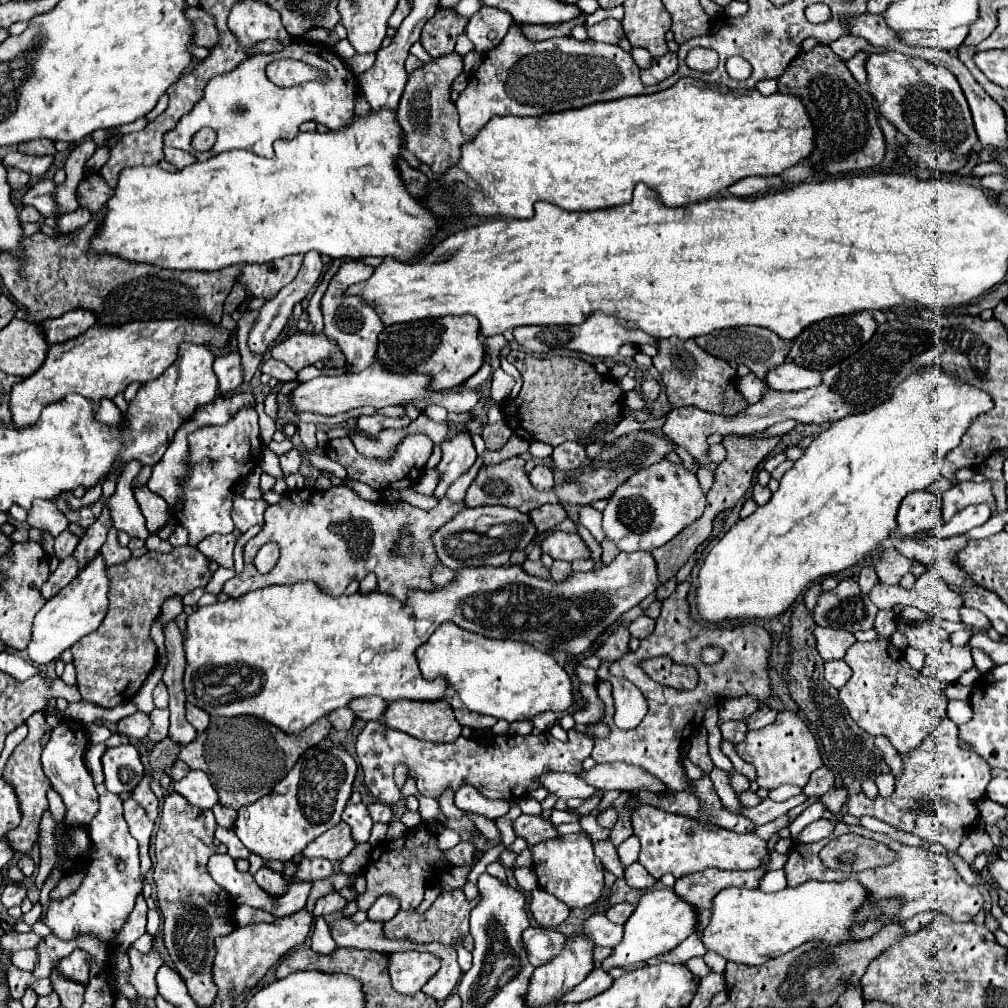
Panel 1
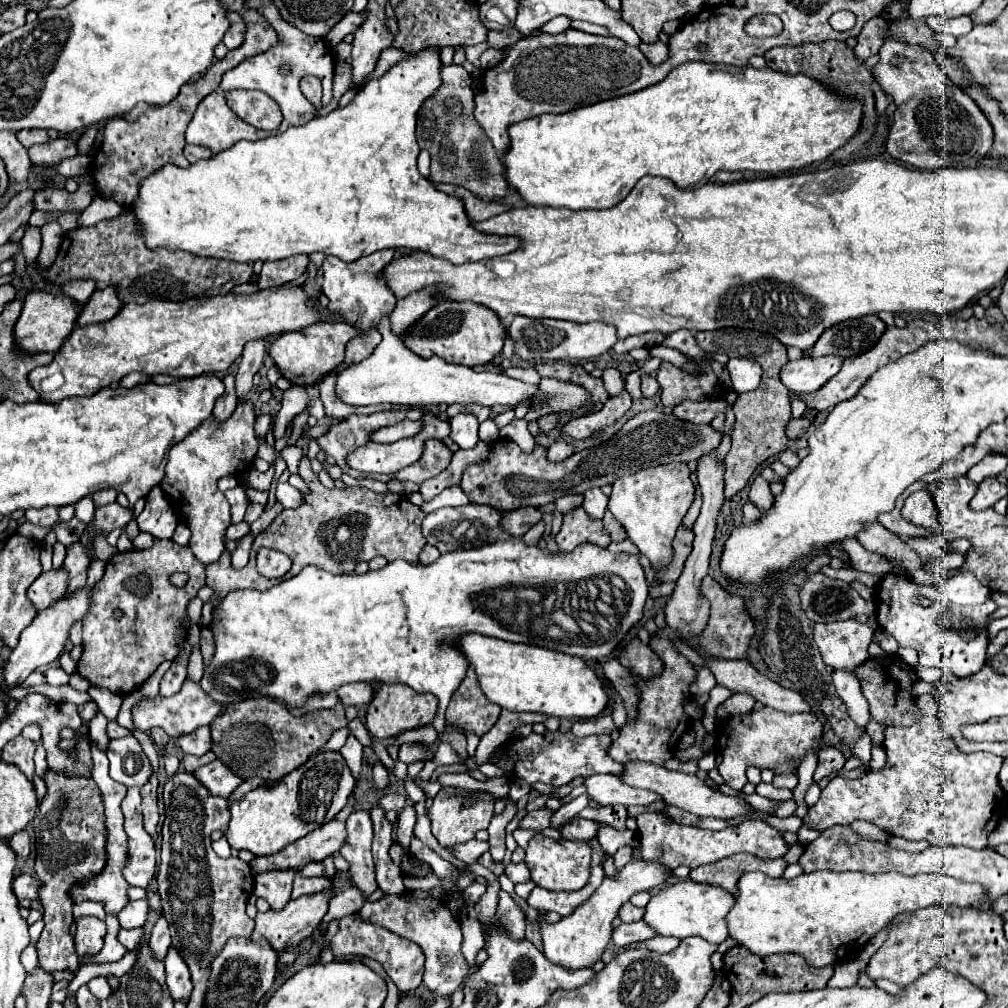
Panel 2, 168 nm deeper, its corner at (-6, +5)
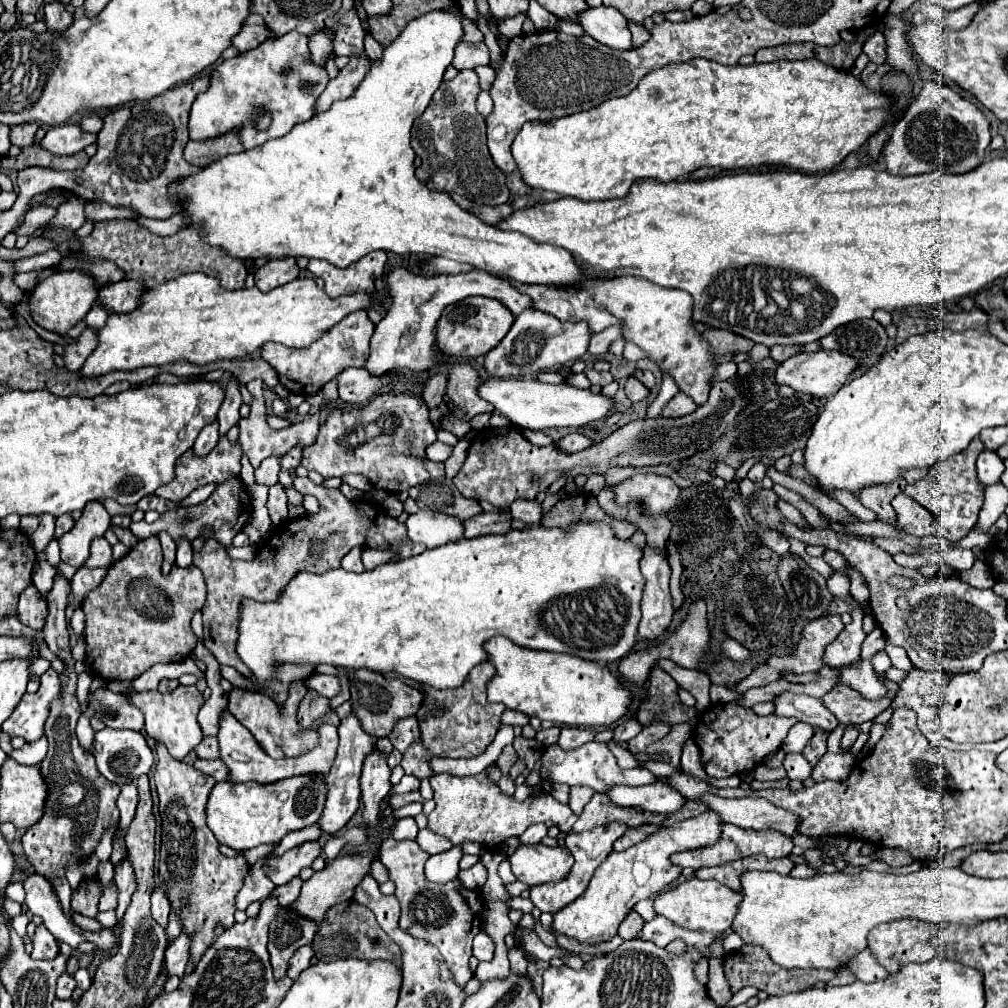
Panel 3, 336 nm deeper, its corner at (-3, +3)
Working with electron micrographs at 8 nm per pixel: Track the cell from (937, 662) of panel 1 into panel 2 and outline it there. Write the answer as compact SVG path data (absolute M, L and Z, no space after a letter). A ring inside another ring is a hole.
M886 574L874 588L876 602L876 620L882 630L896 638L898 646L910 646L918 652L920 666L934 666L956 676L976 674L986 664L988 648L988 618L996 612L996 604L986 600L976 606L960 606L950 602L940 588L916 584L904 574ZM916 596L926 596L932 600L928 608L922 608L914 602Z

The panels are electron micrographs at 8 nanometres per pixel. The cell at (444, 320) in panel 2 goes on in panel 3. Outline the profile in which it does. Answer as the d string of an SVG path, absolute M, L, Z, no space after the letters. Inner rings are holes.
M469 296L457 304L449 304L449 308L443 310L435 326L435 348L447 358L473 360L477 356L485 356L491 348L495 348L505 338L511 324L513 314L505 310L503 304L493 298Z

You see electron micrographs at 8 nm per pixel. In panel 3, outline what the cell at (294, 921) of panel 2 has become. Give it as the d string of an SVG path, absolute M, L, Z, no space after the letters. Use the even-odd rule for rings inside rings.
M359 854L359 856L343 856L343 858L337 858L337 860L331 860L327 862L327 866L321 870L321 872L315 872L313 878L309 878L303 888L301 888L301 894L299 898L289 906L293 908L293 912L297 912L299 916L305 916L307 920L313 920L313 922L321 922L323 916L327 914L327 910L333 906L333 904L341 904L345 900L351 900L353 896L353 890L355 886L361 882L361 878L369 872L369 864L373 862L373 858L377 858L377 854Z

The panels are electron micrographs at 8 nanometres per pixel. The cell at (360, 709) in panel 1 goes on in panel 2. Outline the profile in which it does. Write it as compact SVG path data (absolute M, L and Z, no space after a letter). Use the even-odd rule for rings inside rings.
M354 682L354 684L344 684L336 688L336 694L344 706L364 706L368 704L368 698L372 698L372 686L366 682Z

